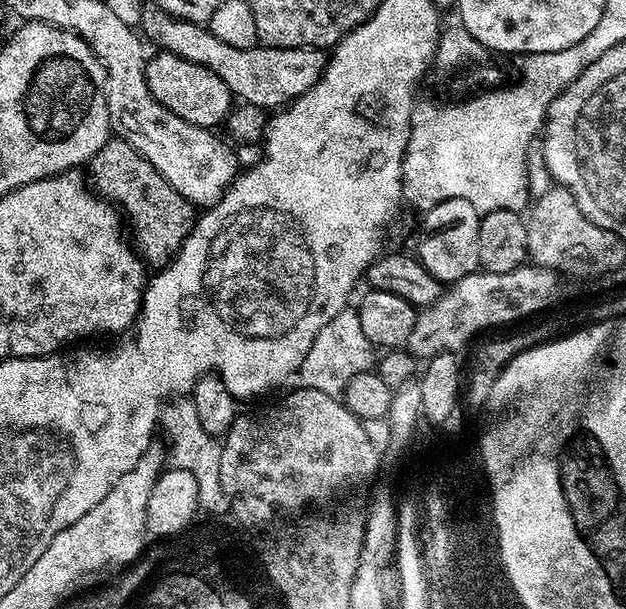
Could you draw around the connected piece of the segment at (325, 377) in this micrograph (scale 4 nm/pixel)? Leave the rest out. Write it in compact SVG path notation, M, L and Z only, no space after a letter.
M346 310L335 314L335 318L315 334L315 342L311 342L311 350L307 350L307 358L303 358L295 380L303 388L323 388L326 392L336 393L344 389L352 376L370 371L374 364L374 346L367 342L367 334L363 334L363 326L359 326L356 311Z

